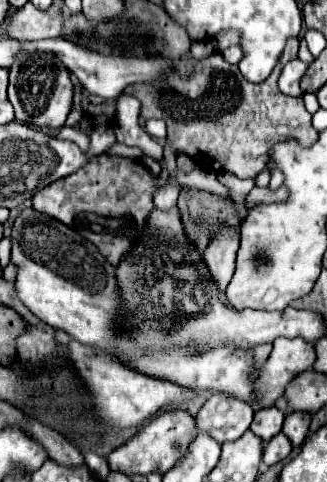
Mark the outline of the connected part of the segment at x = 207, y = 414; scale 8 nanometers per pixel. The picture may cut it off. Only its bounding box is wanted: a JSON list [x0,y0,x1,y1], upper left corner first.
[197,393,253,443]

